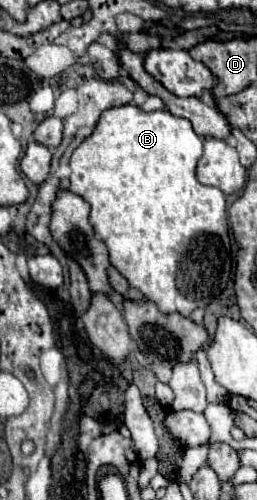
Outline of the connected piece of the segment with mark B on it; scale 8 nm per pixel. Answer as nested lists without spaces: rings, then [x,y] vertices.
[[[125,104],[125,106],[111,106],[109,110],[105,110],[105,114],[101,114],[93,134],[89,138],[85,138],[79,148],[75,148],[69,166],[71,166],[71,192],[81,196],[83,200],[89,202],[91,206],[91,224],[95,228],[95,236],[99,240],[105,242],[107,250],[109,250],[109,262],[127,278],[127,282],[141,290],[143,296],[151,302],[155,302],[155,306],[163,312],[181,312],[183,316],[189,316],[195,308],[205,308],[215,296],[219,296],[229,280],[231,274],[231,246],[229,246],[229,228],[227,228],[227,206],[225,206],[225,196],[219,188],[213,186],[205,186],[195,178],[195,166],[197,160],[203,154],[203,140],[201,136],[197,136],[193,132],[193,126],[187,118],[179,118],[173,116],[169,110],[155,110],[155,112],[143,112],[139,106],[135,104]]]

